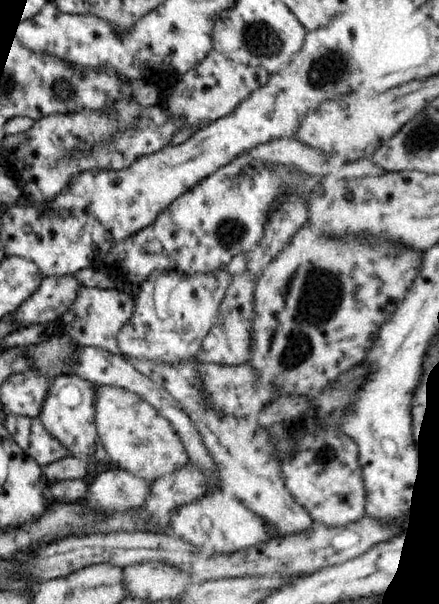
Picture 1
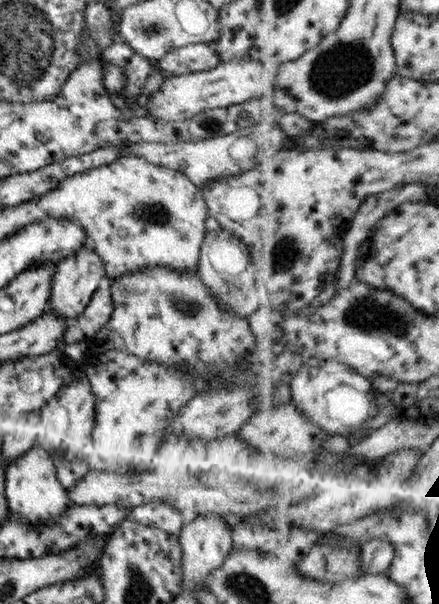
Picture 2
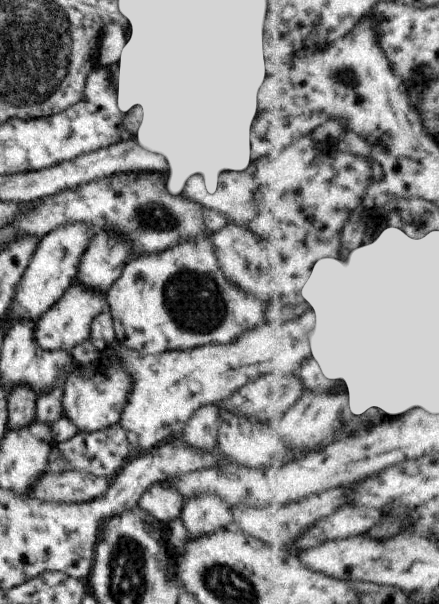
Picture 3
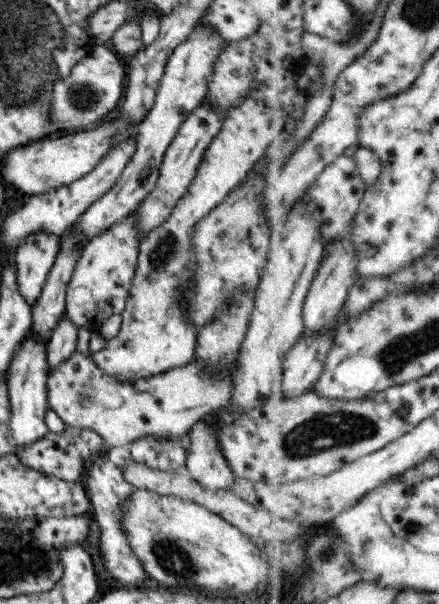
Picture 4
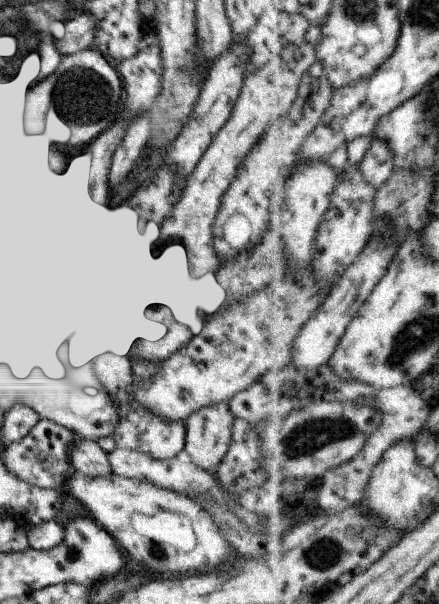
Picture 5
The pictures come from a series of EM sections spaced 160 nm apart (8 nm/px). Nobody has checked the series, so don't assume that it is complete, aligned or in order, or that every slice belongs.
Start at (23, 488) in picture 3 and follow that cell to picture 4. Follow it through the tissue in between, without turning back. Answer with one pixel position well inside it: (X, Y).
(26, 379)

